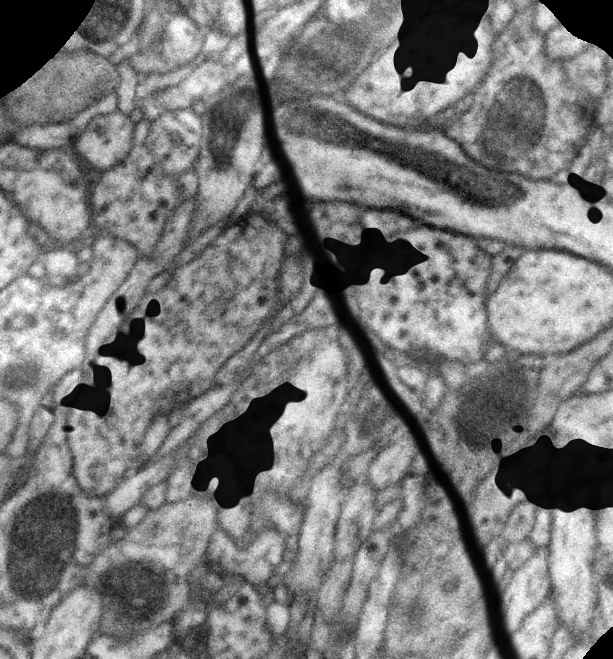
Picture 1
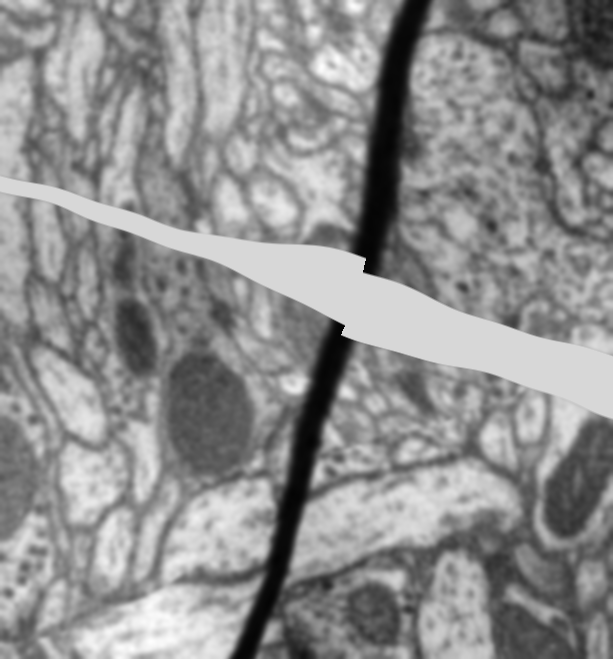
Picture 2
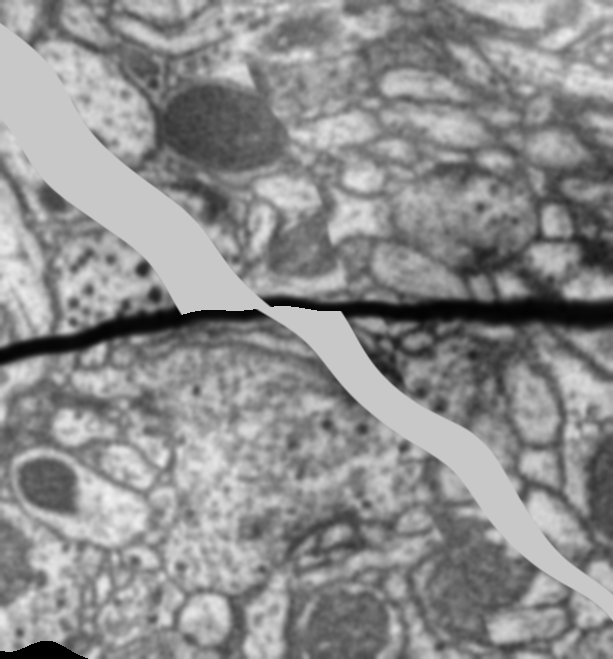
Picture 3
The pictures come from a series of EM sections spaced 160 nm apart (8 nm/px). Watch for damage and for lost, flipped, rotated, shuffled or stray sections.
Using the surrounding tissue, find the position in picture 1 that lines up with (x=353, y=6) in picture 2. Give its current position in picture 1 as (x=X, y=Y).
(x=163, y=609)

